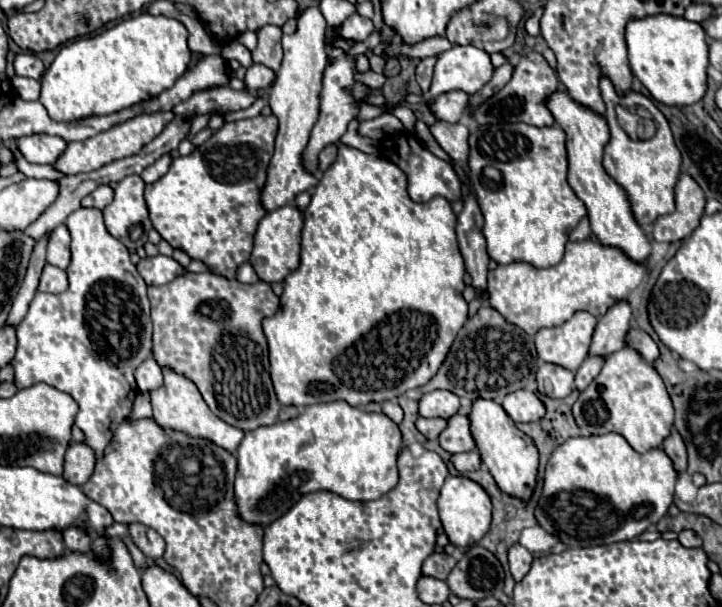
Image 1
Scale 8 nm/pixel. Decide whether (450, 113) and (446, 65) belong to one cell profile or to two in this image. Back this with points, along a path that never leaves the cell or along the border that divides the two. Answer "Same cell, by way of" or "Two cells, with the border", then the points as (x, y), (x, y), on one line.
Two cells, with the border (428, 103), (443, 93), (456, 90), (464, 91), (470, 96)

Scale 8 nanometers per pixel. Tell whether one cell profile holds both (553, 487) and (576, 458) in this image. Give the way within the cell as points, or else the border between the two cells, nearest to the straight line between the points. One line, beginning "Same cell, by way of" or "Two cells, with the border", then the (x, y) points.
Same cell, by way of (560, 468)

